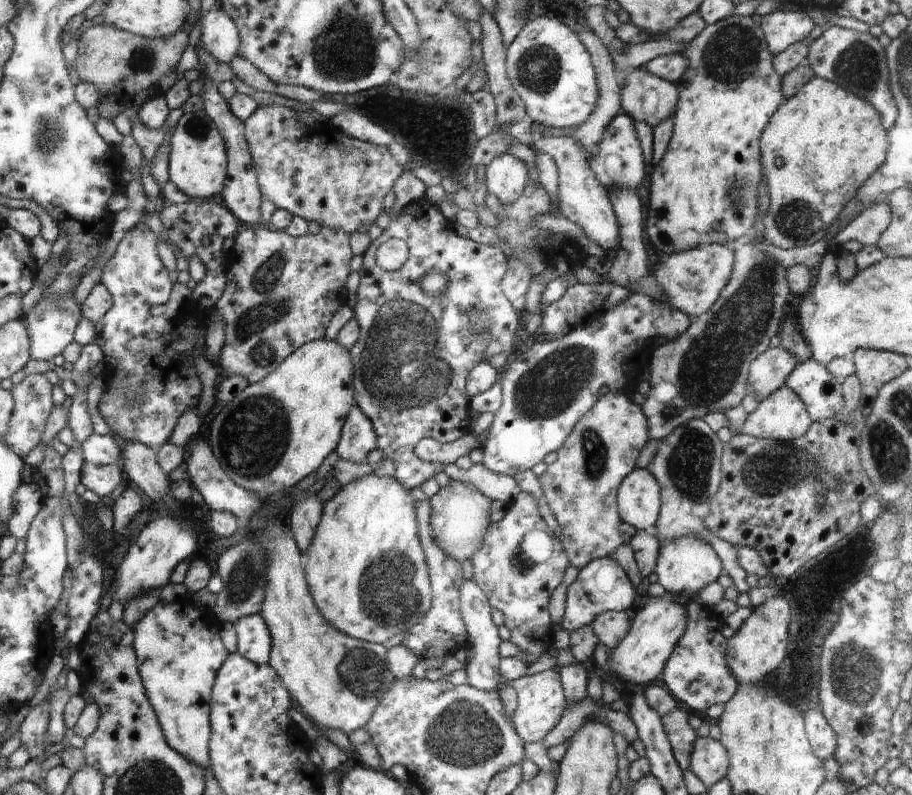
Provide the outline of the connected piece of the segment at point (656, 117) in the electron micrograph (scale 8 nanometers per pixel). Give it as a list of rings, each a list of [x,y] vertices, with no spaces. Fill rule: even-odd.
[[[634,68],[620,83],[621,112],[651,127],[673,116],[678,104],[675,83],[641,68]]]

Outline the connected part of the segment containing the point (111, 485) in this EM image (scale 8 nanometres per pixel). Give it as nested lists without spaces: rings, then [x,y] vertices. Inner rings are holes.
[[[84,461],[80,482],[98,496],[108,496],[121,483],[122,471],[122,467],[116,464],[99,467]]]

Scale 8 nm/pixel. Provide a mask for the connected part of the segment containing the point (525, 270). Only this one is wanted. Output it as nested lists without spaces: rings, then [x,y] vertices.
[[[506,256],[506,272],[500,280],[502,292],[519,312],[525,310],[525,296],[533,278],[530,266],[519,262],[518,258]]]

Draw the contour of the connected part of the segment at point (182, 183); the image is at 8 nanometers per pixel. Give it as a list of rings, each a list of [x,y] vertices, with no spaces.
[[[204,109],[179,116],[170,138],[169,181],[192,198],[212,198],[224,188],[228,155],[218,127]]]

